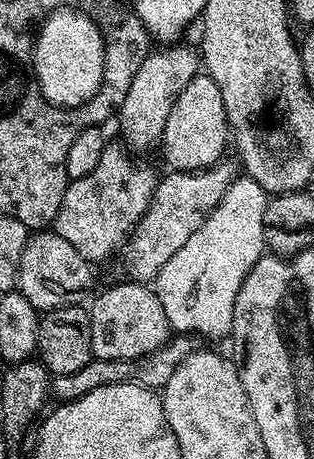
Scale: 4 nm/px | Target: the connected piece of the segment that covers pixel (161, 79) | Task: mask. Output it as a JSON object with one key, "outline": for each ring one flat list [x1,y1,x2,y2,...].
{"outline":[[169,44,164,48,157,48,161,50,154,49,143,60,143,64,139,64,135,80,131,80,131,88,119,108,120,137,130,151,149,150,152,146,154,149,160,143,167,116,171,116,171,104,175,104,179,92,183,92,183,88,187,88,187,84,191,84,191,80,199,72,198,51,192,45,181,45]]}

